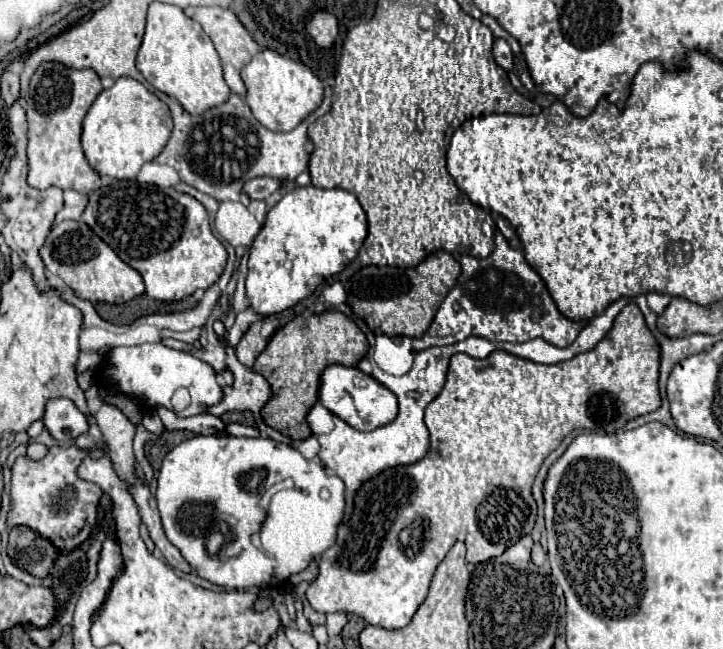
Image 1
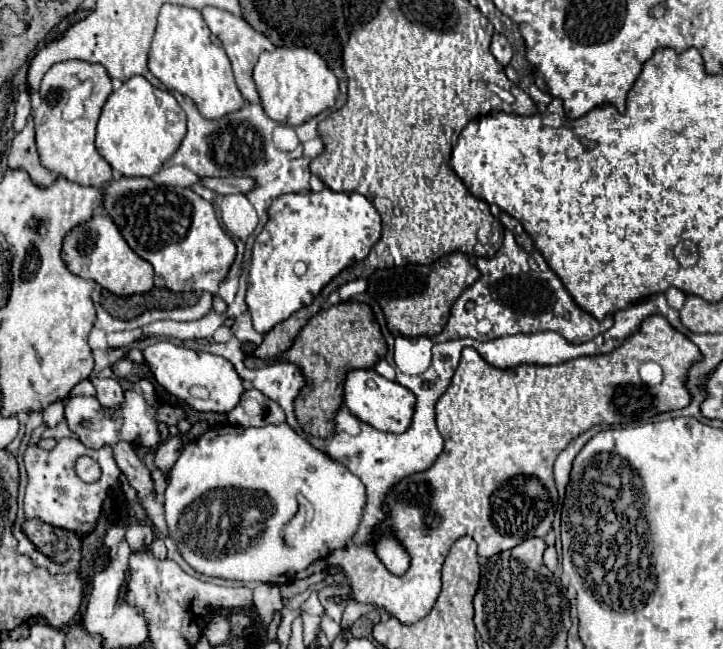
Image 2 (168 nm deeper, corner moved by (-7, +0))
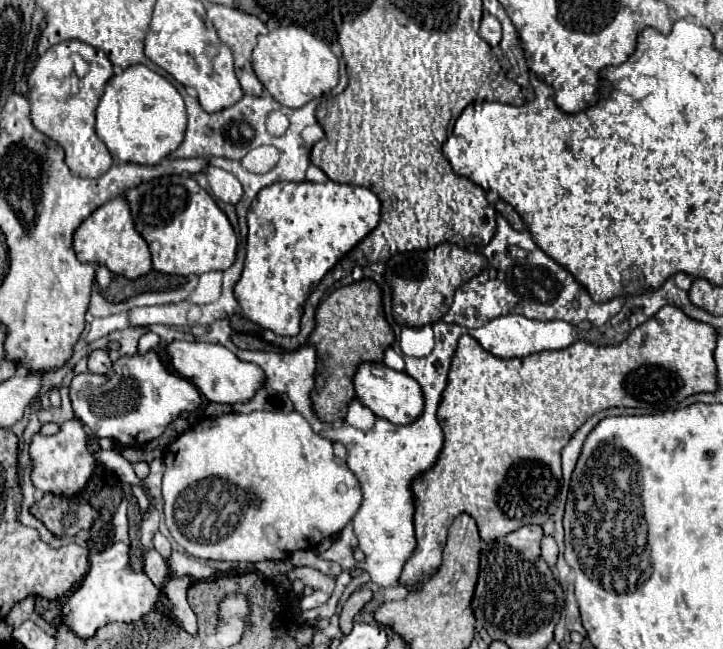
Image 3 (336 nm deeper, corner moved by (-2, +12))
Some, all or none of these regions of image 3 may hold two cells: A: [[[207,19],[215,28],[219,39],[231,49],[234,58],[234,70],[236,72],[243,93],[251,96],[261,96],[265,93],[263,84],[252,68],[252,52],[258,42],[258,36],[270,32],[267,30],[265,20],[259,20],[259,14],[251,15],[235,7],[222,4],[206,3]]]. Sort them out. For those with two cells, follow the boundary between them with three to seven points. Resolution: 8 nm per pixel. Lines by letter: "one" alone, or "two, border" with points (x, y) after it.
A: one

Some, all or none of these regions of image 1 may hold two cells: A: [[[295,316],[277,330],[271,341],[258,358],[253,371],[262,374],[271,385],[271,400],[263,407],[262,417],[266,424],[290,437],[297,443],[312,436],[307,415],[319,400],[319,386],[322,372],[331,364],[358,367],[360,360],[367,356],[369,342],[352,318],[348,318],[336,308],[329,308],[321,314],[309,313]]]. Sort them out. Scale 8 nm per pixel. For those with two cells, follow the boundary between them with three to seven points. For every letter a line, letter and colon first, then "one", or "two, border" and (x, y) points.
A: one

